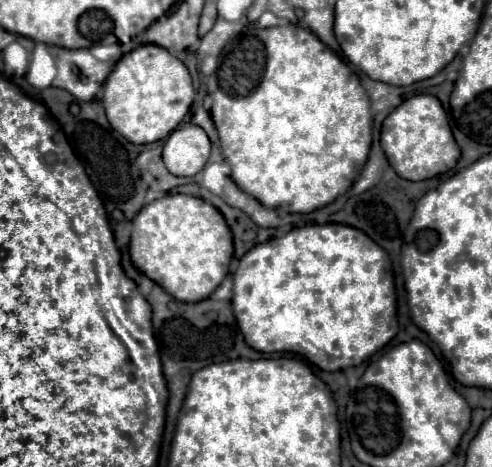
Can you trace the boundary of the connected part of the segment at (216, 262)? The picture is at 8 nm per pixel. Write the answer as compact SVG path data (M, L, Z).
M169 193L148 203L132 225L130 257L134 267L178 301L208 299L228 275L234 253L232 233L222 213L204 199Z

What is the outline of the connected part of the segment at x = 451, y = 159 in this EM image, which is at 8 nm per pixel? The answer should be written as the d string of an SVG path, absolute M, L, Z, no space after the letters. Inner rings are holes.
M414 95L398 105L382 123L380 145L392 169L408 181L422 181L456 167L460 147L452 137L446 111L434 95Z

